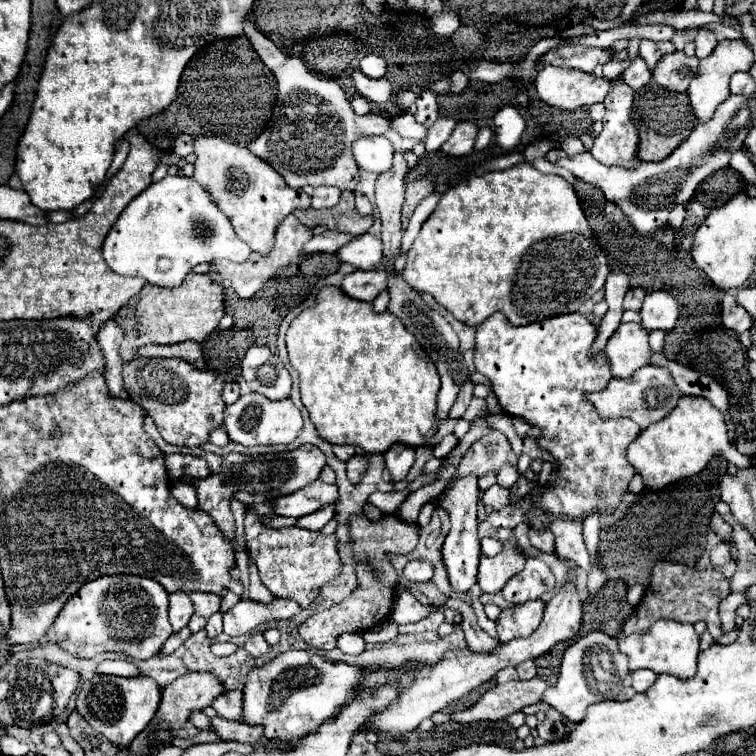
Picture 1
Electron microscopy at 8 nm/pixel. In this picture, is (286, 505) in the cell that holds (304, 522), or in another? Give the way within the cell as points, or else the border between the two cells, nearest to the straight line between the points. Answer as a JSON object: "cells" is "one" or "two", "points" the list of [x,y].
{"cells":"two","points":[[299,519],[301,518],[301,516],[306,516],[307,514],[317,512],[317,510],[321,510],[321,508],[325,508],[325,506],[333,505]]}

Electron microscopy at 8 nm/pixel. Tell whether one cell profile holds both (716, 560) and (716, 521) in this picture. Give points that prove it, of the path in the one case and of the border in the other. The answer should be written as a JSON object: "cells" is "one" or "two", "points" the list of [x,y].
{"cells":"two","points":[[721,540],[725,541],[730,546],[731,561]]}

